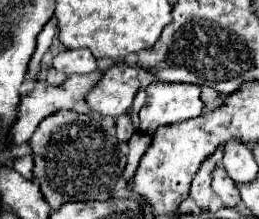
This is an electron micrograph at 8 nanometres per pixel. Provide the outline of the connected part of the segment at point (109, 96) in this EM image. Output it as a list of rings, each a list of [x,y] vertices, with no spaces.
[[[114,64],[102,74],[96,88],[88,92],[86,104],[102,116],[116,118],[128,112],[138,88],[138,68],[130,64]]]

